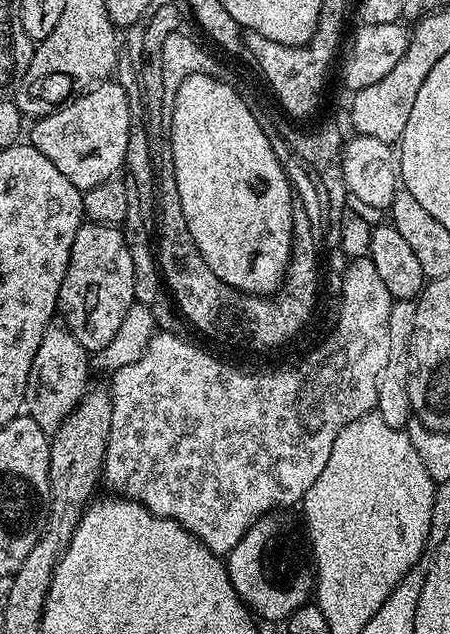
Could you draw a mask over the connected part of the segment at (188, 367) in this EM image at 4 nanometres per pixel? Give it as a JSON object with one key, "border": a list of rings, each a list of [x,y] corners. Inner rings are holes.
{"border":[[[353,259],[348,265],[349,268],[344,272],[344,285],[340,288],[340,313],[336,316],[336,325],[333,326],[332,333],[301,364],[296,364],[293,368],[276,368],[273,372],[243,372],[242,369],[203,352],[198,345],[183,340],[183,335],[157,331],[156,335],[150,338],[138,362],[130,362],[130,366],[122,366],[111,373],[112,421],[104,455],[103,483],[108,483],[116,491],[113,493],[123,494],[127,499],[143,504],[156,516],[175,520],[191,536],[199,538],[214,555],[221,558],[227,557],[228,552],[234,550],[234,546],[238,546],[238,542],[252,529],[257,520],[265,519],[275,508],[284,508],[287,504],[299,505],[310,486],[314,486],[318,474],[322,474],[326,461],[330,459],[330,450],[334,450],[334,438],[338,438],[338,434],[342,434],[342,430],[350,426],[350,422],[367,416],[375,409],[378,398],[378,374],[382,366],[386,366],[386,358],[390,355],[388,323],[394,303],[390,290],[386,290],[378,270],[374,270],[372,259]]]}

